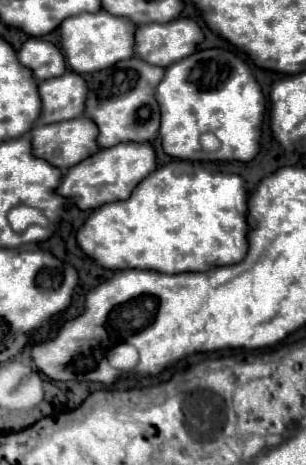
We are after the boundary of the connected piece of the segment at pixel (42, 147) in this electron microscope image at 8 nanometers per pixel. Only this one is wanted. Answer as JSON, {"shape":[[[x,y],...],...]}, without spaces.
{"shape":[[[88,117],[36,125],[32,131],[34,157],[48,161],[58,169],[68,169],[98,151],[98,129]]]}

